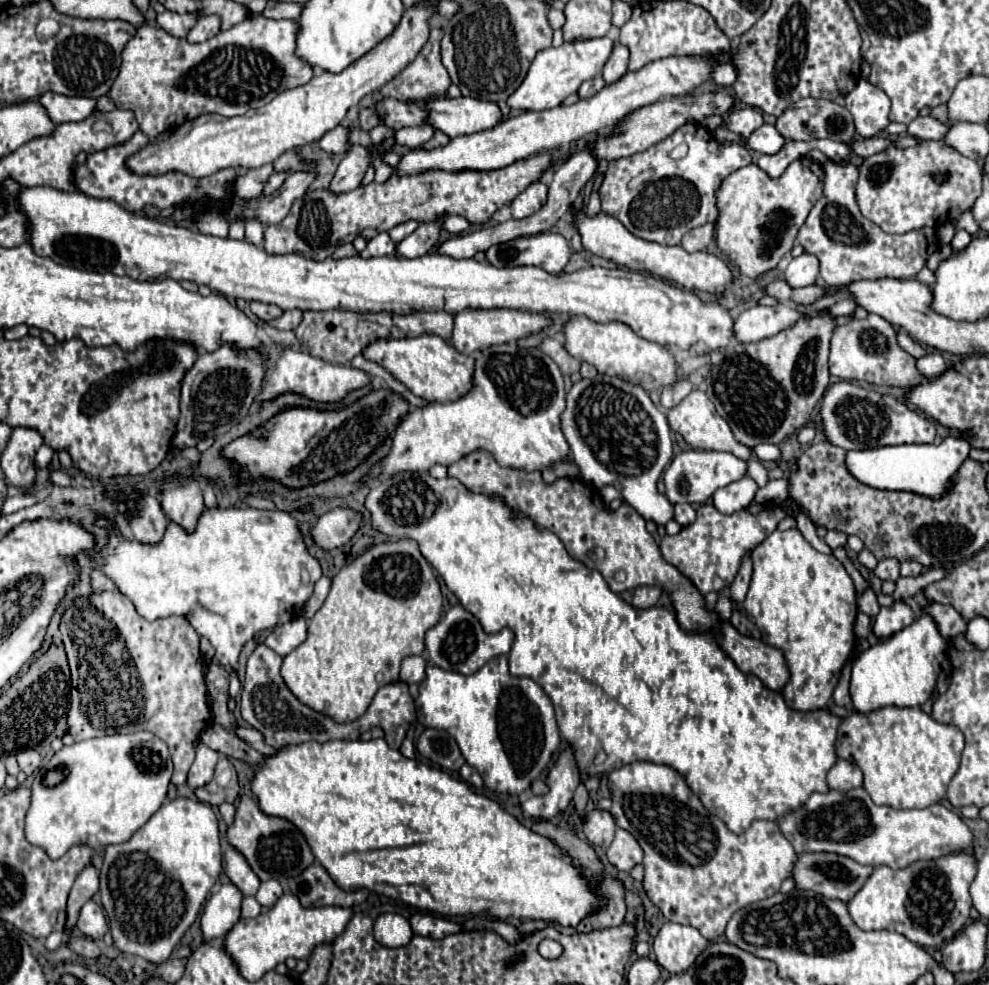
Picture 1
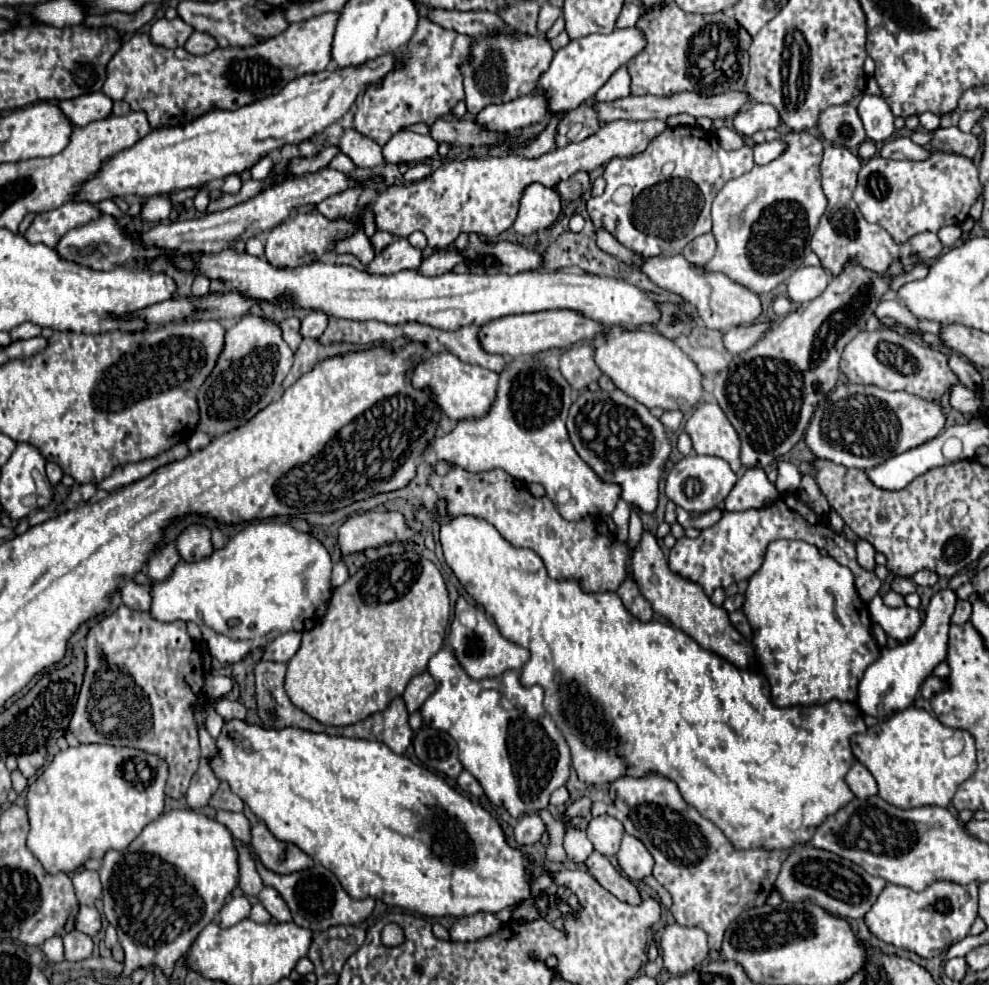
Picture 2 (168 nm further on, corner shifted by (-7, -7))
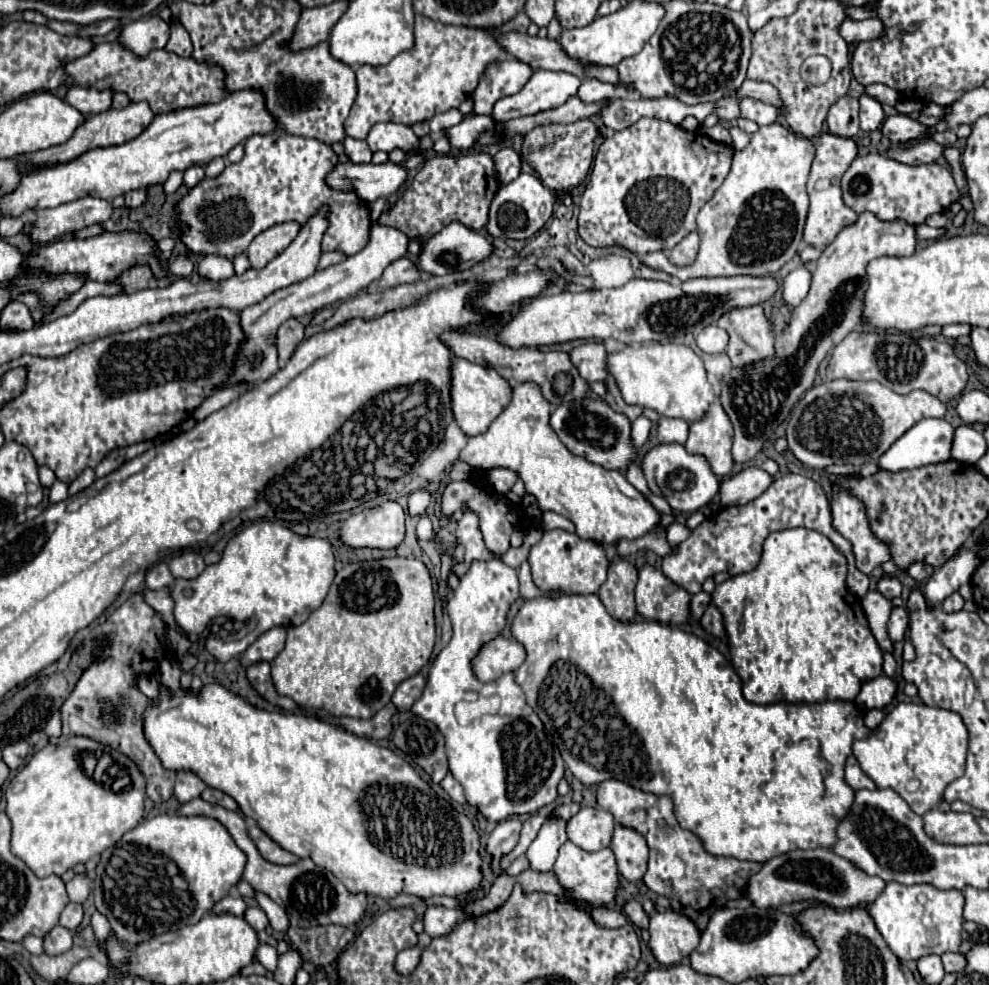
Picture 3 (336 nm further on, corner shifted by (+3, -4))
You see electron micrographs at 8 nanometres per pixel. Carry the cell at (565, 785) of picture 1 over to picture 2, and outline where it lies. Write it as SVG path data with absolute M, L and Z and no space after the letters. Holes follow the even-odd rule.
M527 814L519 820L519 824L515 826L515 838L519 844L533 844L537 840L541 840L545 832L545 824L537 814Z

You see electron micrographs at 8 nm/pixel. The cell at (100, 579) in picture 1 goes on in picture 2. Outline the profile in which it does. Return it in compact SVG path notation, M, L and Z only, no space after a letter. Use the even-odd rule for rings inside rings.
M129 582L127 586L121 588L121 600L127 608L133 610L149 610L151 606L151 594L149 594L149 586L141 586L137 582Z

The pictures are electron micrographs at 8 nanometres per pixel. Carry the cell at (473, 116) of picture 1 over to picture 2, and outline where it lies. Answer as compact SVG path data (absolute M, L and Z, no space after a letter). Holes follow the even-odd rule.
M533 92L527 96L515 98L507 104L485 106L477 114L475 122L481 128L489 128L491 132L511 132L517 128L537 124L545 114L547 114L545 98Z

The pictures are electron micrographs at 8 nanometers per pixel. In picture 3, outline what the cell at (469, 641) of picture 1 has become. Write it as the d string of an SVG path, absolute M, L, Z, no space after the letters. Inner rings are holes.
M497 637L479 651L479 655L473 661L473 671L479 681L489 683L507 671L517 671L525 657L527 653L521 643Z

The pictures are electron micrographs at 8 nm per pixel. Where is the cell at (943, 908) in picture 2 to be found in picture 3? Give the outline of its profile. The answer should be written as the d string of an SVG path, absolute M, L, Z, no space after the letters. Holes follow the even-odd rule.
M887 883L885 891L869 905L879 933L901 961L917 961L923 955L957 953L963 931L963 893L957 889L939 891L931 885Z

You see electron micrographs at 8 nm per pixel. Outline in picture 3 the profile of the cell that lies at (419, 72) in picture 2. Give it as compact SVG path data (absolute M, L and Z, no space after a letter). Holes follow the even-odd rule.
M519 13L499 29L469 29L443 25L425 15L415 15L413 49L397 55L387 65L361 65L357 69L357 99L351 107L351 115L345 121L345 133L355 139L365 139L375 123L391 121L415 125L419 121L429 121L437 113L459 107L475 91L487 65L505 61L509 57L503 53L503 47L495 41L495 37L491 37L491 33L507 33L507 29L525 33L529 23L529 17Z

